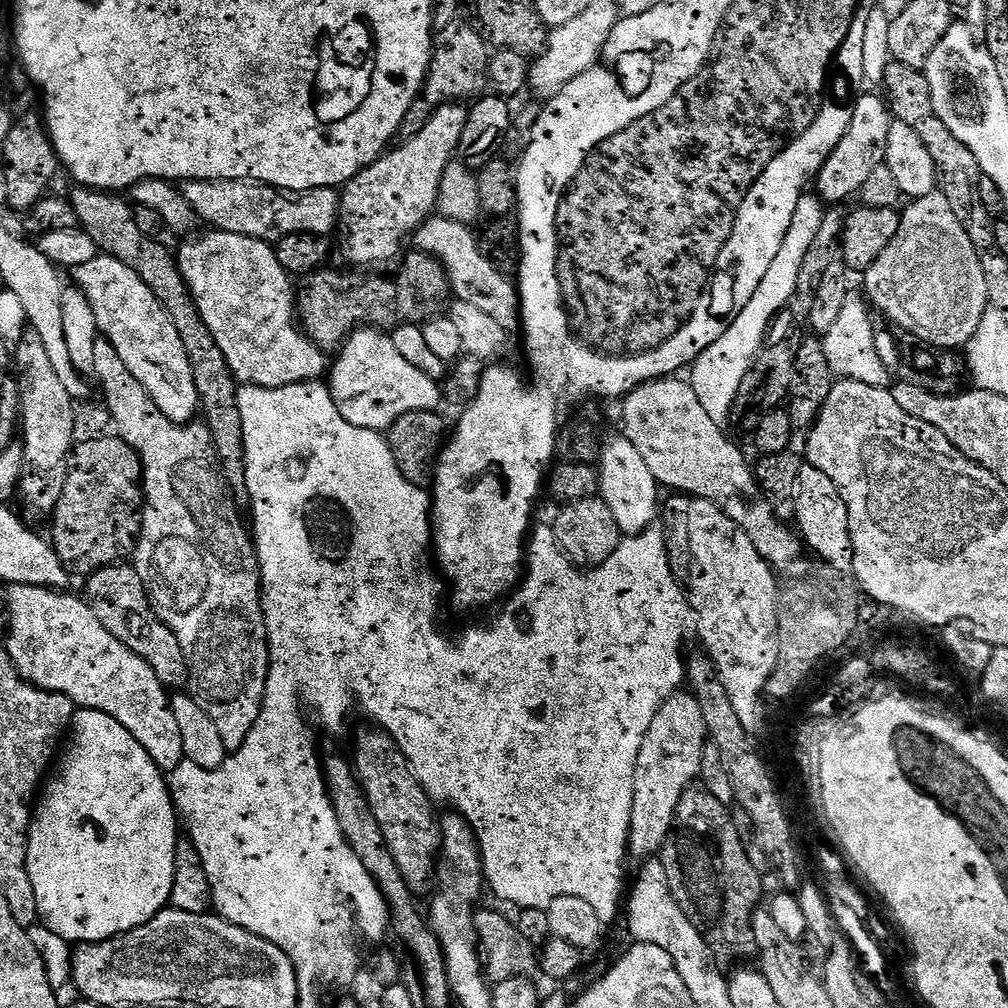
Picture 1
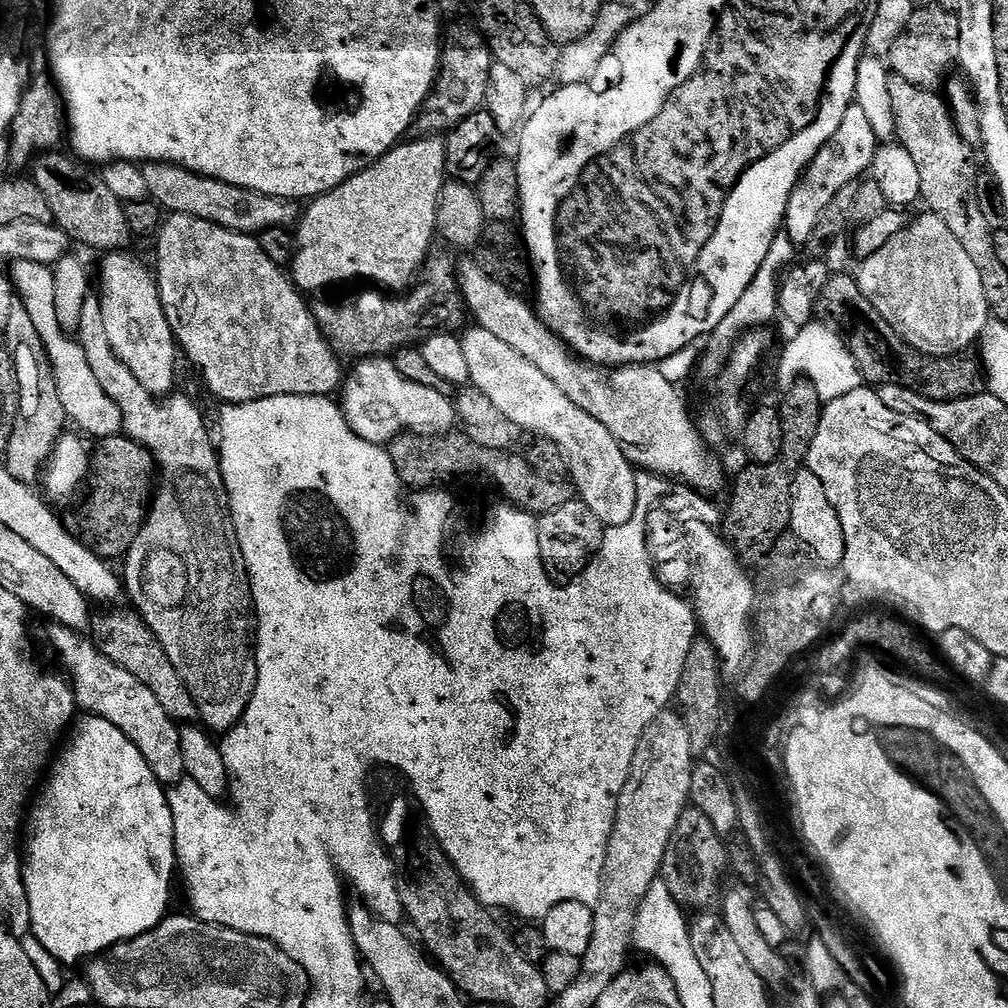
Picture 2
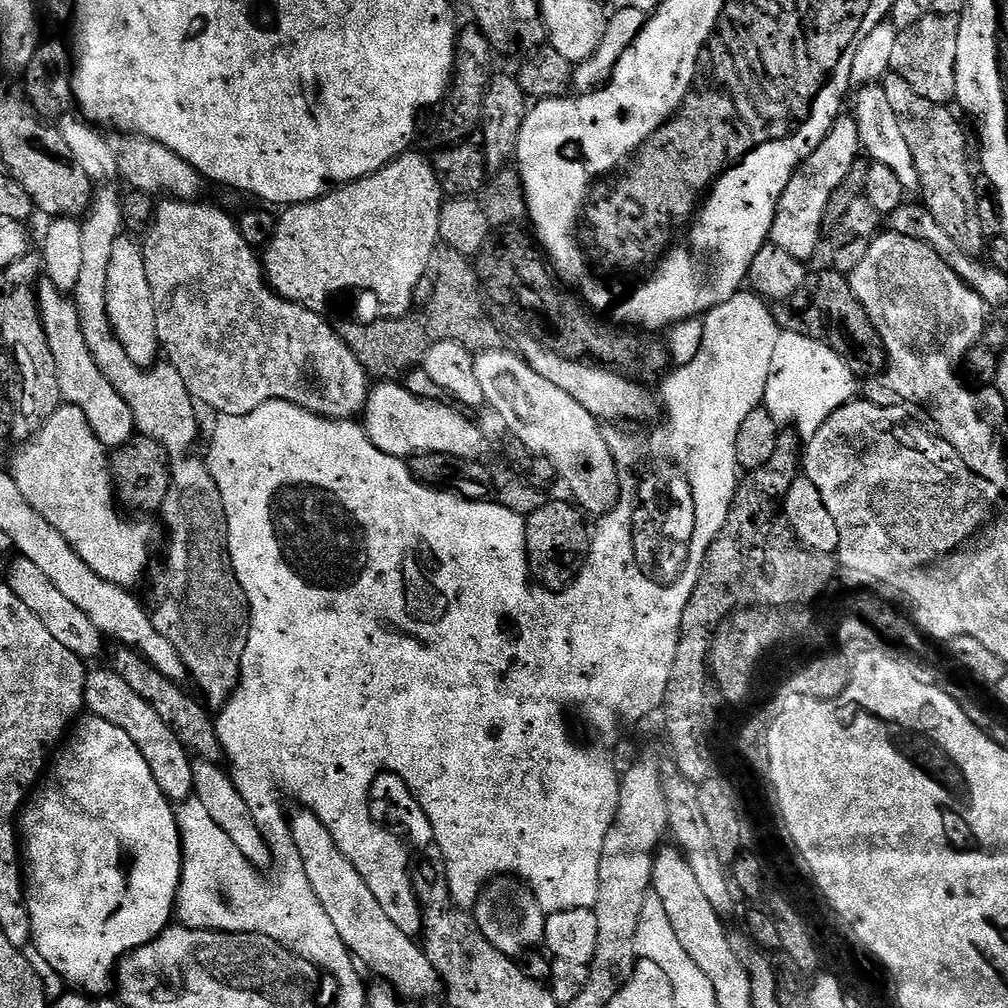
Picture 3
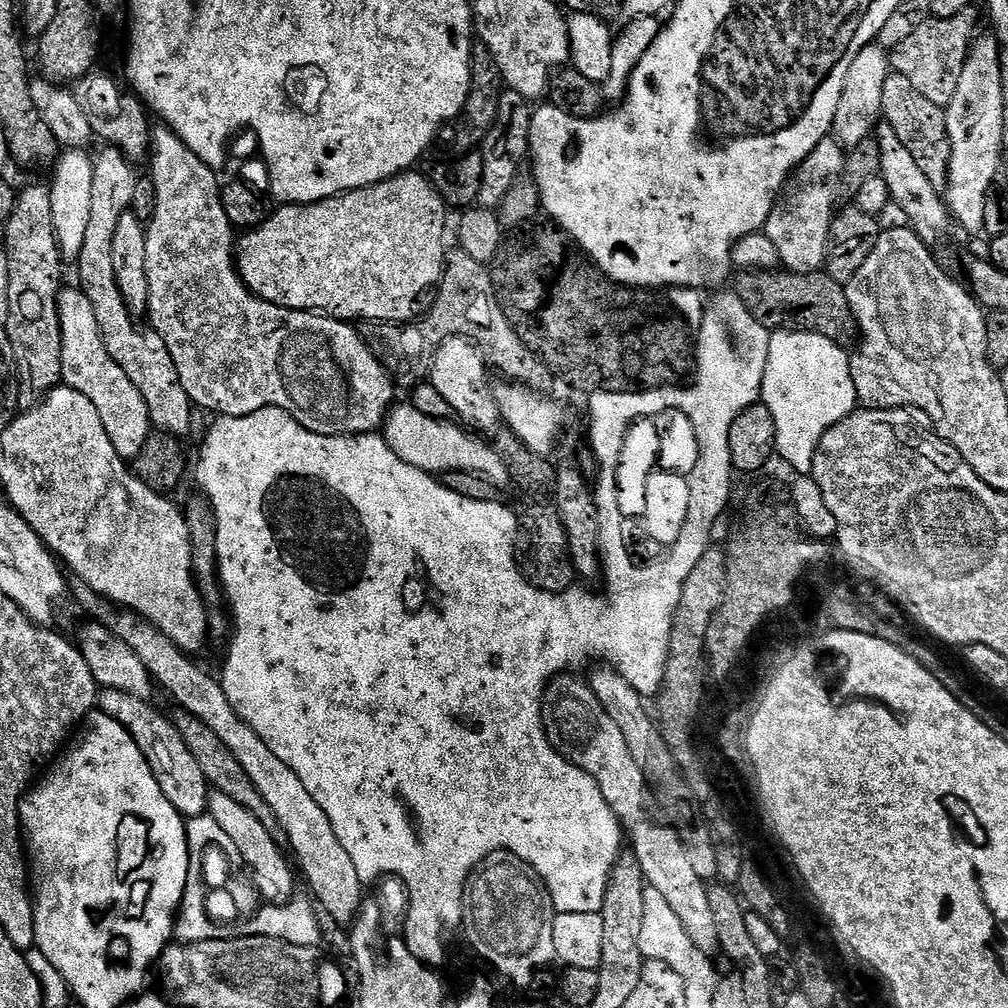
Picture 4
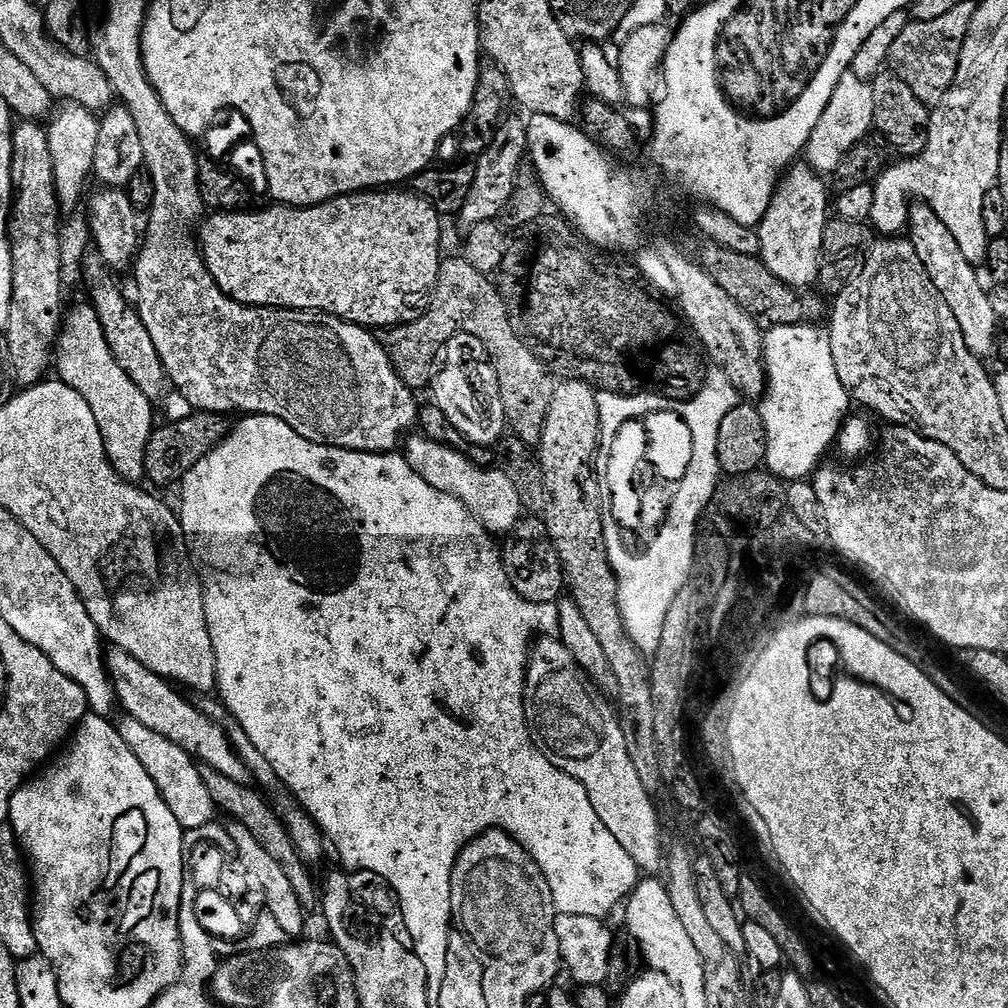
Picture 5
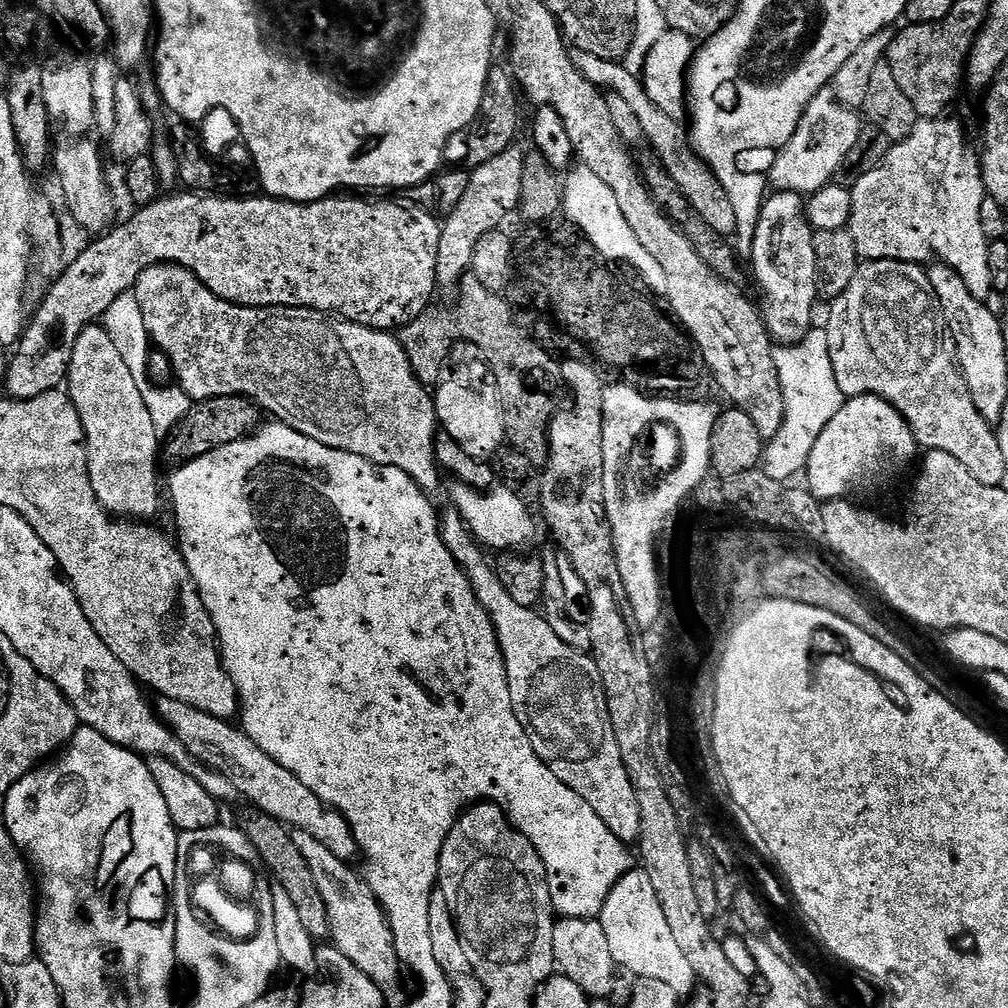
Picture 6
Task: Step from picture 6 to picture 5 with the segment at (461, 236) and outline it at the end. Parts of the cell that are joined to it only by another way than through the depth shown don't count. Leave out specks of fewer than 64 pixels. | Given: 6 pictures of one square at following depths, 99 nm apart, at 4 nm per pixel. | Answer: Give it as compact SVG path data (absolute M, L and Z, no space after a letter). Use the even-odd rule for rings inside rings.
M509 115L498 134L494 136L494 142L490 142L488 149L478 157L474 186L470 186L470 198L466 198L466 206L462 206L458 213L458 220L464 223L465 229L504 215L506 202L510 202L510 194L514 194L520 164L528 156L528 125L525 117L520 116Z

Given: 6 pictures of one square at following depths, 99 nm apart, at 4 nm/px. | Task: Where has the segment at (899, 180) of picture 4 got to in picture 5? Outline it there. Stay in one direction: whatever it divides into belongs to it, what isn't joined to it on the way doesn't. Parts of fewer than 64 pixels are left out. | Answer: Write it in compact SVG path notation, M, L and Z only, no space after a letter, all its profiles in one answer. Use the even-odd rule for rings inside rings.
M919 202L909 207L906 232L918 258L922 258L922 266L930 282L934 282L946 306L950 306L954 318L958 318L958 326L962 326L968 349L981 358L987 358L990 354L992 356L997 351L998 319L996 320L996 308L976 273L979 272L977 265L971 264L962 254L962 250L958 250L958 242L954 242L944 223Z

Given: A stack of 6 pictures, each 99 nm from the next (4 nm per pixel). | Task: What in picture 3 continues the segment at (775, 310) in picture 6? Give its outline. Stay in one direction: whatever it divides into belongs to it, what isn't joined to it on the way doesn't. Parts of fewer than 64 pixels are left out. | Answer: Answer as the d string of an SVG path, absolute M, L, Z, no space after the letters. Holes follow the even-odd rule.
M842 114L834 122L830 134L822 138L818 150L814 150L796 167L796 172L790 178L786 190L776 207L774 226L772 227L771 243L786 250L794 258L803 262L813 259L815 250L822 239L824 215L826 206L830 206L830 198L838 186L842 186L846 174L850 174L850 166L861 159L862 145L856 117L852 114Z

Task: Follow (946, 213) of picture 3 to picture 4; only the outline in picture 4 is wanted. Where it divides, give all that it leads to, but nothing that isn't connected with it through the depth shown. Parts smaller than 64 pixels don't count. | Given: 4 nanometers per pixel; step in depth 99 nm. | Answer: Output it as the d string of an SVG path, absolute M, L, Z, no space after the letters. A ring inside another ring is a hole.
M892 72L886 78L886 86L882 89L882 120L898 134L902 146L910 150L914 162L922 169L922 174L930 178L935 188L943 189L948 182L948 163L950 162L950 142L946 134L945 109L939 104L930 102L930 98L922 98L914 85L902 78L902 74Z

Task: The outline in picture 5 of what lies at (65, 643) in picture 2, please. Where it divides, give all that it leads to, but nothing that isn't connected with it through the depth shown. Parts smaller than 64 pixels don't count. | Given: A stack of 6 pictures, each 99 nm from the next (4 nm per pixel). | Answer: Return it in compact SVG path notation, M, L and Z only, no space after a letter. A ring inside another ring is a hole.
M121 715L119 719L118 727L126 746L134 750L134 758L142 762L142 767L146 769L146 774L150 774L154 786L158 786L158 794L162 794L162 802L166 802L170 814L174 814L178 826L187 833L213 823L215 816L212 815L217 815L218 809L214 798L210 798L210 790L206 790L201 765L186 750L182 750L182 746L170 742L170 738L164 738L157 731L142 726L142 722L125 715Z

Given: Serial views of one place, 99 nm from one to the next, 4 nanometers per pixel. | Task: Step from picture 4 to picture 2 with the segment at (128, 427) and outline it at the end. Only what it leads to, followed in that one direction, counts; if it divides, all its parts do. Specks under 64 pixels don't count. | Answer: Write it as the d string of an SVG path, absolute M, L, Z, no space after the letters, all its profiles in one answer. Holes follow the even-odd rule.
M25 260L11 261L10 268L12 268L12 272L10 271L12 287L29 312L52 364L53 376L57 382L58 394L61 396L62 406L65 407L67 419L72 424L76 423L81 428L79 429L81 433L89 432L90 435L96 436L97 441L104 440L107 436L121 435L124 428L122 410L108 397L106 390L98 382L86 358L86 350L80 345L79 339L72 337L71 340L68 337L71 336L69 329L64 328L62 322L58 322L58 309L54 306L52 268L46 264Z

